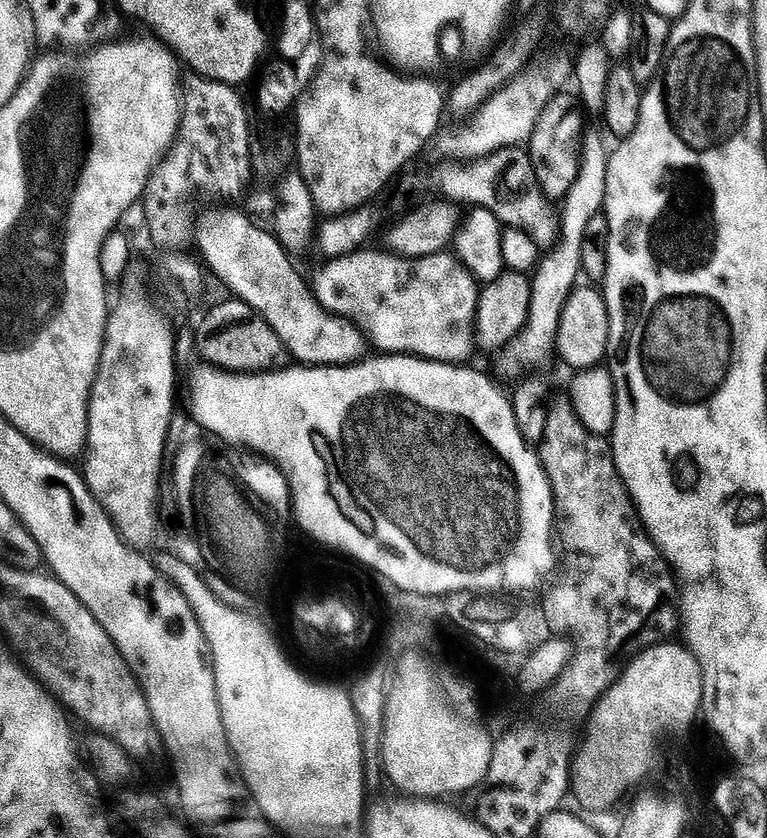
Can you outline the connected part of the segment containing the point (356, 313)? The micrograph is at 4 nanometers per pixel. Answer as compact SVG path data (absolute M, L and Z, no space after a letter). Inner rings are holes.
M361 250L352 252L349 256L337 256L329 259L328 264L316 276L316 284L314 280L314 293L316 301L334 316L341 316L349 323L355 325L364 333L365 337L370 341L373 349L379 350L384 354L407 354L409 356L419 356L422 360L435 360L438 364L454 364L463 365L464 360L471 354L472 348L474 352L474 321L476 319L476 307L480 301L480 292L478 291L478 281L459 259L452 254L441 254L439 256L423 256L421 260L406 260L401 256L389 254L387 251L368 252L369 250Z

